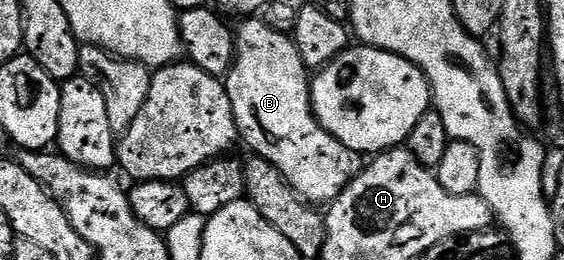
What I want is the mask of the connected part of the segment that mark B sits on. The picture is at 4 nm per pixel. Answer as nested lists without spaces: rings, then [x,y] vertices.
[[[248,16],[243,19],[244,22],[239,27],[235,27],[234,33],[236,36],[236,60],[232,63],[231,70],[226,75],[226,85],[228,88],[228,95],[230,96],[230,104],[234,108],[234,120],[236,121],[236,129],[242,142],[252,149],[253,155],[259,156],[267,160],[274,168],[278,168],[278,172],[282,172],[282,176],[287,180],[296,193],[301,198],[313,203],[323,204],[331,203],[332,199],[337,198],[338,195],[344,190],[345,186],[356,177],[358,173],[358,155],[355,154],[350,148],[346,148],[346,144],[342,144],[334,136],[330,136],[330,132],[326,132],[326,128],[322,128],[322,124],[316,119],[316,113],[312,111],[312,88],[310,85],[310,71],[304,65],[302,56],[298,52],[295,41],[285,31],[276,30],[270,25],[267,20],[260,16]]]

